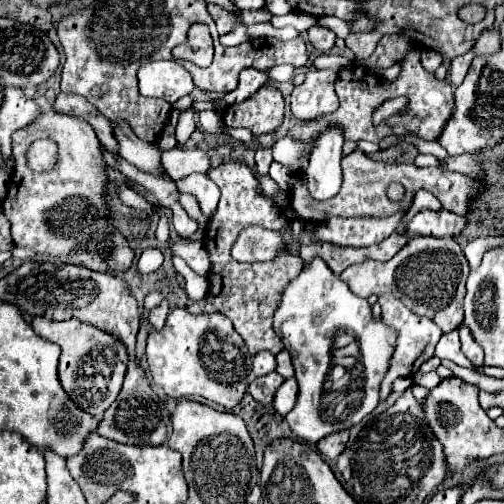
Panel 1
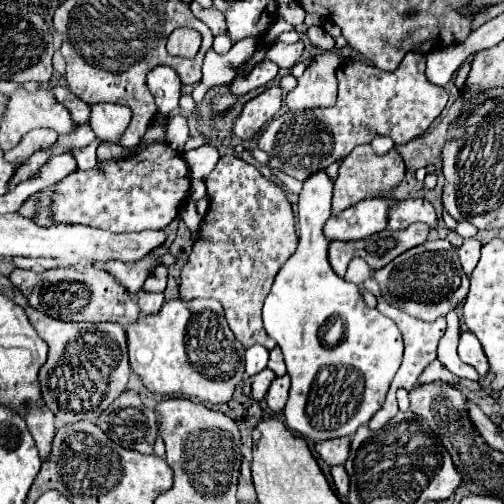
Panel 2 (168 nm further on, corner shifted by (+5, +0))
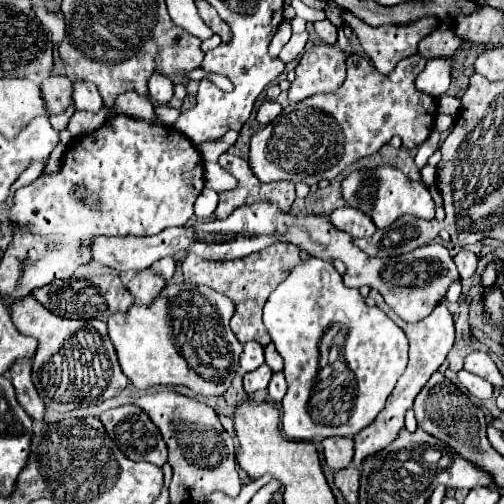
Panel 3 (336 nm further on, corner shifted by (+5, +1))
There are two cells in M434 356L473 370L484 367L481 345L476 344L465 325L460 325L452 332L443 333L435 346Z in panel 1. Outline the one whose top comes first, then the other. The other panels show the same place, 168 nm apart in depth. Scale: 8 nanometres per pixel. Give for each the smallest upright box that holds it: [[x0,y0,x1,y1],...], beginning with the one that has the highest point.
[[458,325,484,369],[434,329,477,370]]

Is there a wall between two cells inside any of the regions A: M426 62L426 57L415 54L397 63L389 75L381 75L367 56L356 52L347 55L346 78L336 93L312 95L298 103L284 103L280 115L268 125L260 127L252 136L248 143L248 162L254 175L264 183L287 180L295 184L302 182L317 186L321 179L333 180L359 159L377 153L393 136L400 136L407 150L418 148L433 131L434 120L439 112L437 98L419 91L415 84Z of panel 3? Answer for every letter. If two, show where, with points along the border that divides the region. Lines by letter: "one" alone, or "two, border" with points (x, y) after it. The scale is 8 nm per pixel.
A: one

